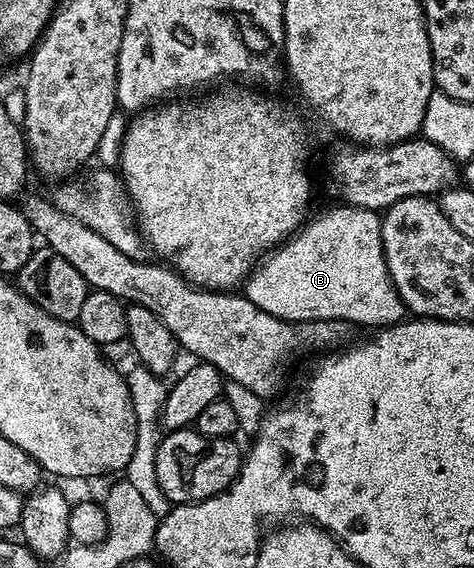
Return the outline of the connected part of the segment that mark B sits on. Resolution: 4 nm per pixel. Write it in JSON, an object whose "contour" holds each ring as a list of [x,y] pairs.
{"contour":[[[340,206],[333,207],[322,215],[314,214],[296,234],[286,239],[267,258],[258,262],[243,285],[243,293],[252,304],[271,316],[290,323],[340,319],[350,325],[362,323],[365,327],[380,329],[391,327],[406,318],[405,306],[387,269],[378,212],[368,211],[365,207]]]}

